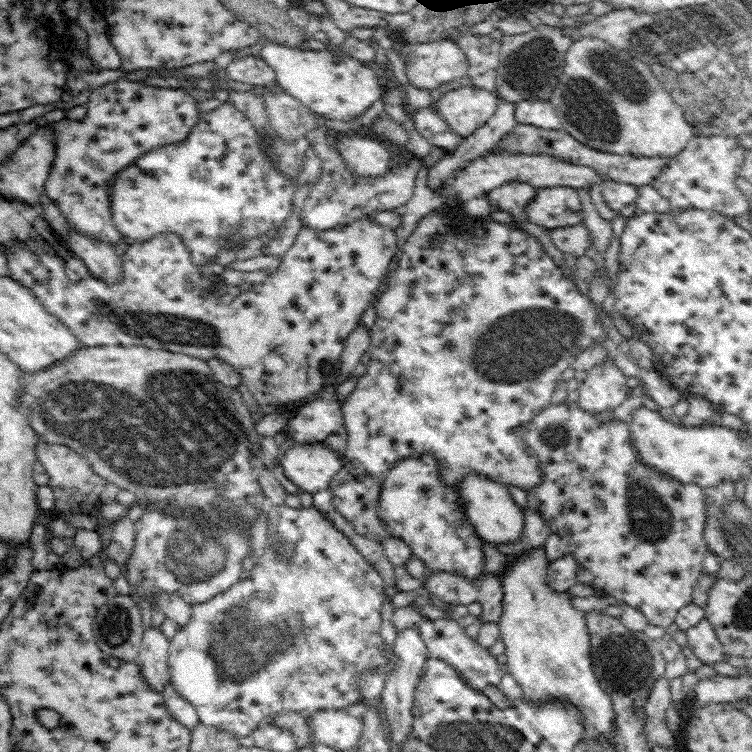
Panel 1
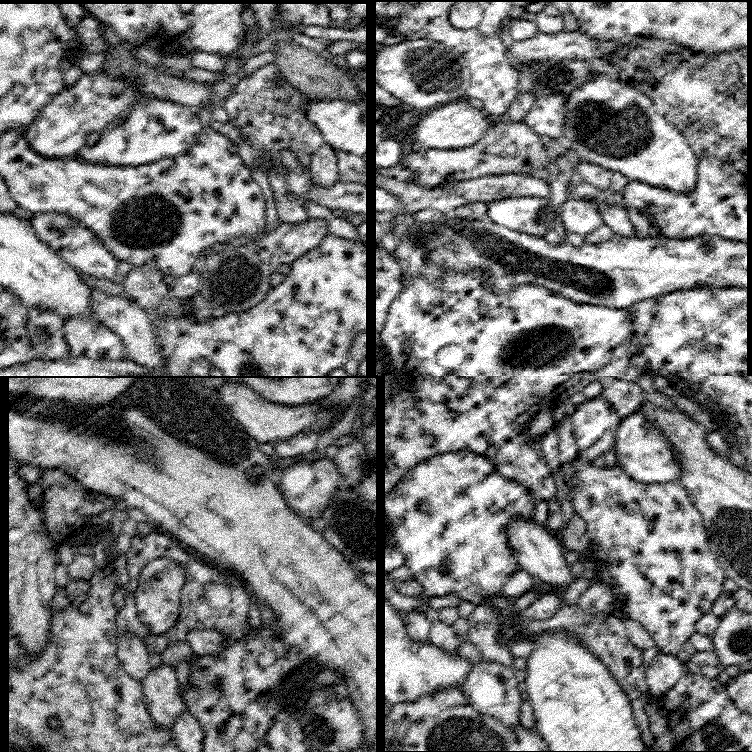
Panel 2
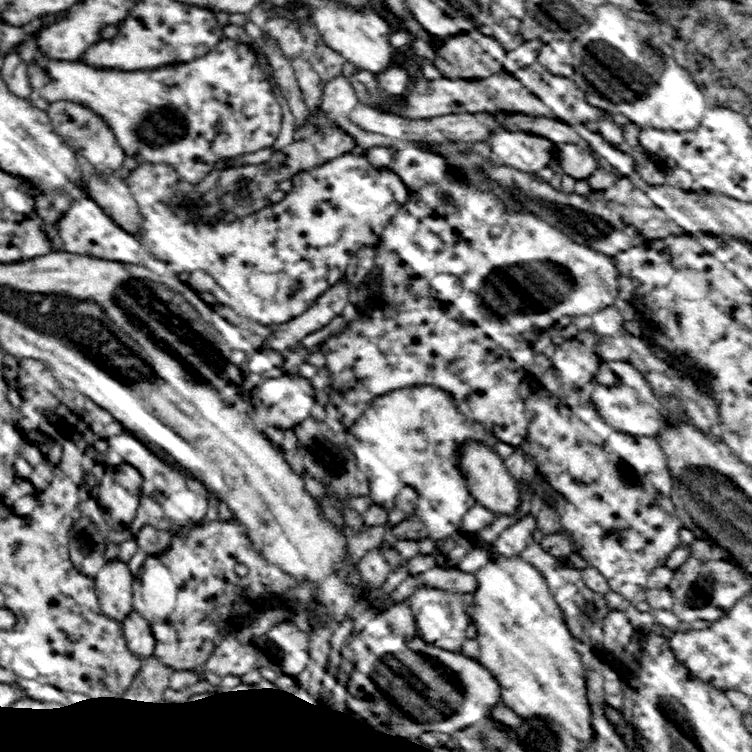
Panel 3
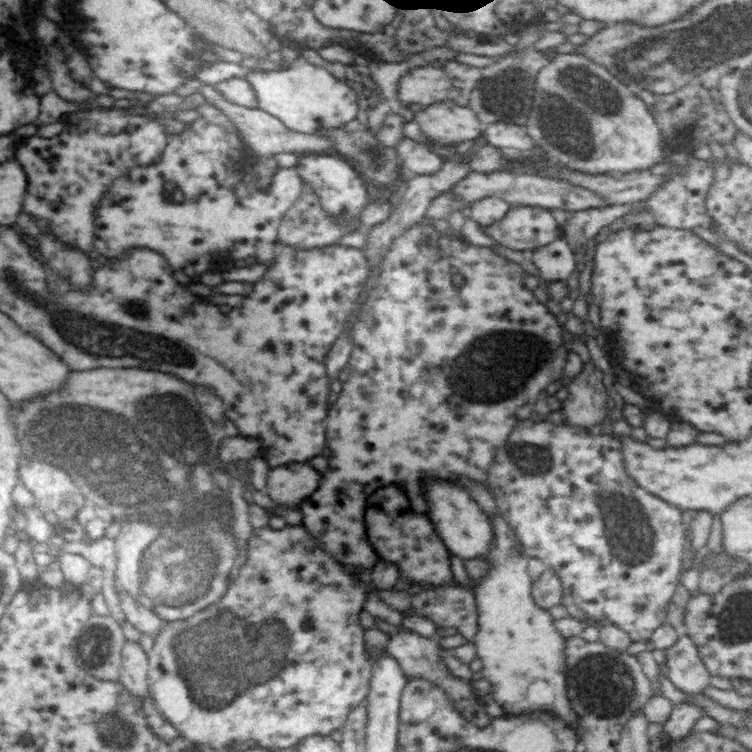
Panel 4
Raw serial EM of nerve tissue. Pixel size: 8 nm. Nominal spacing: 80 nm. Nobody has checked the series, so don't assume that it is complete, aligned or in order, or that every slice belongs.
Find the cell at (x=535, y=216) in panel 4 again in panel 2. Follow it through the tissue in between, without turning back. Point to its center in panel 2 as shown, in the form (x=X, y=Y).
(x=580, y=217)

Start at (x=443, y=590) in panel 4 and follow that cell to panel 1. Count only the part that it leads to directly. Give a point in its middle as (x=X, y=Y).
(x=455, y=590)

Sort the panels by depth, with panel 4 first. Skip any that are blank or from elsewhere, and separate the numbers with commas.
4, 1, 3, 2

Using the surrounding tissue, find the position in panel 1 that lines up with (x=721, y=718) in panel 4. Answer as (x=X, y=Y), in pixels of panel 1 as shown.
(x=742, y=694)

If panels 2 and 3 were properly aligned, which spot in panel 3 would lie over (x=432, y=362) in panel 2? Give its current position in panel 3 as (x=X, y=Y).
(x=427, y=294)

